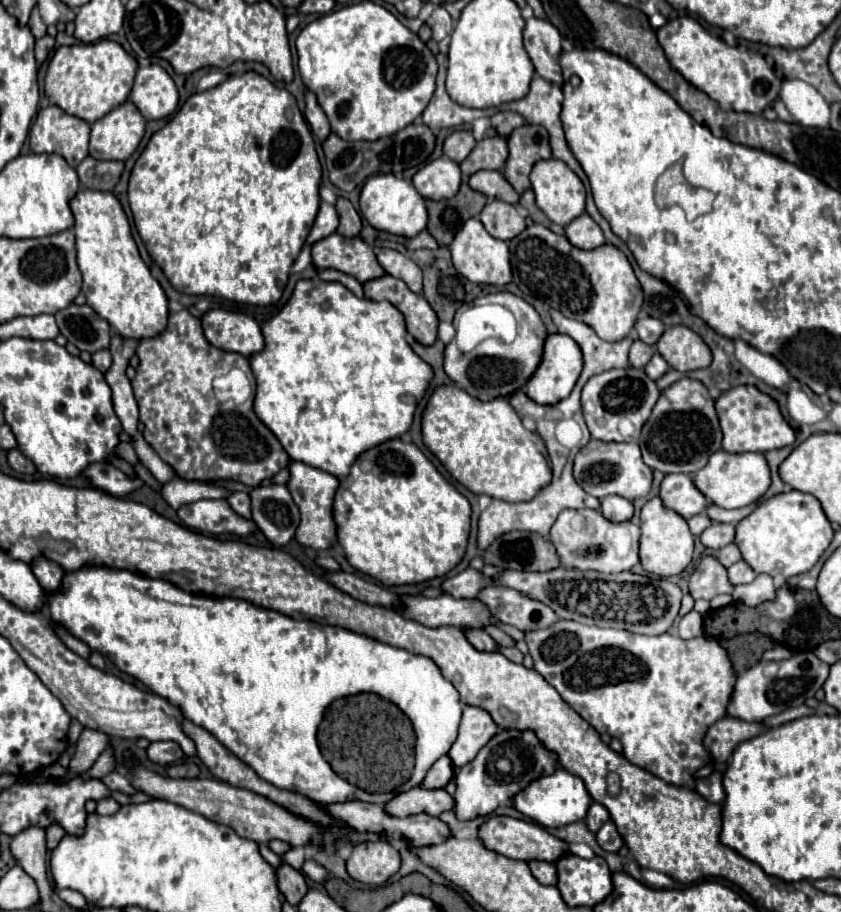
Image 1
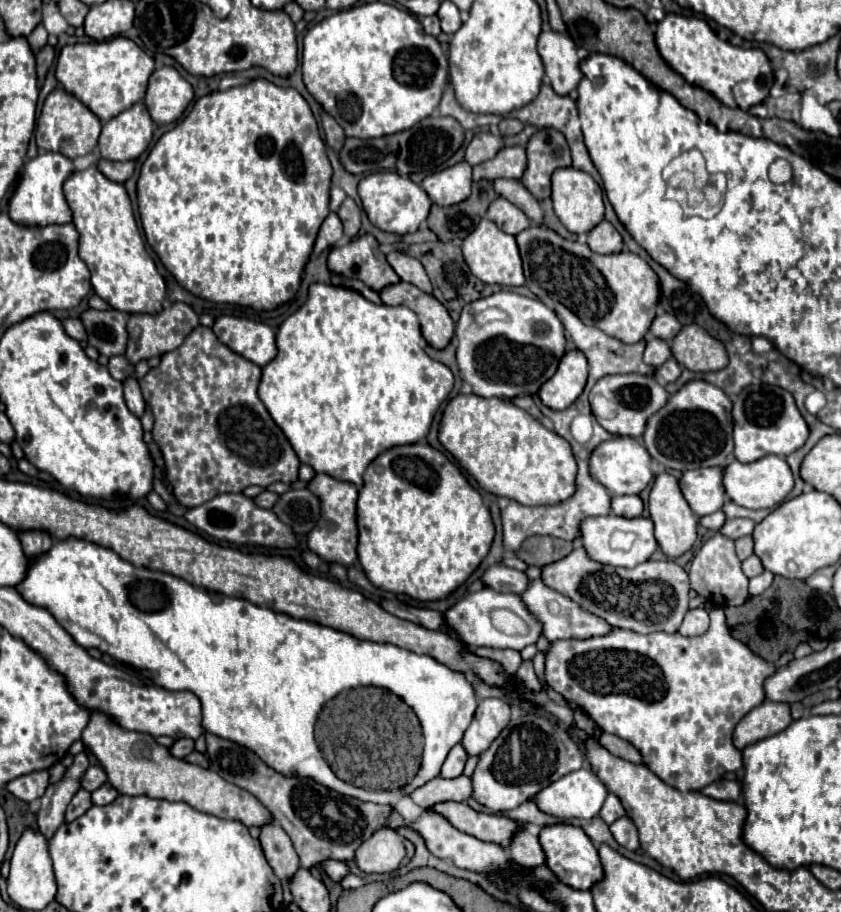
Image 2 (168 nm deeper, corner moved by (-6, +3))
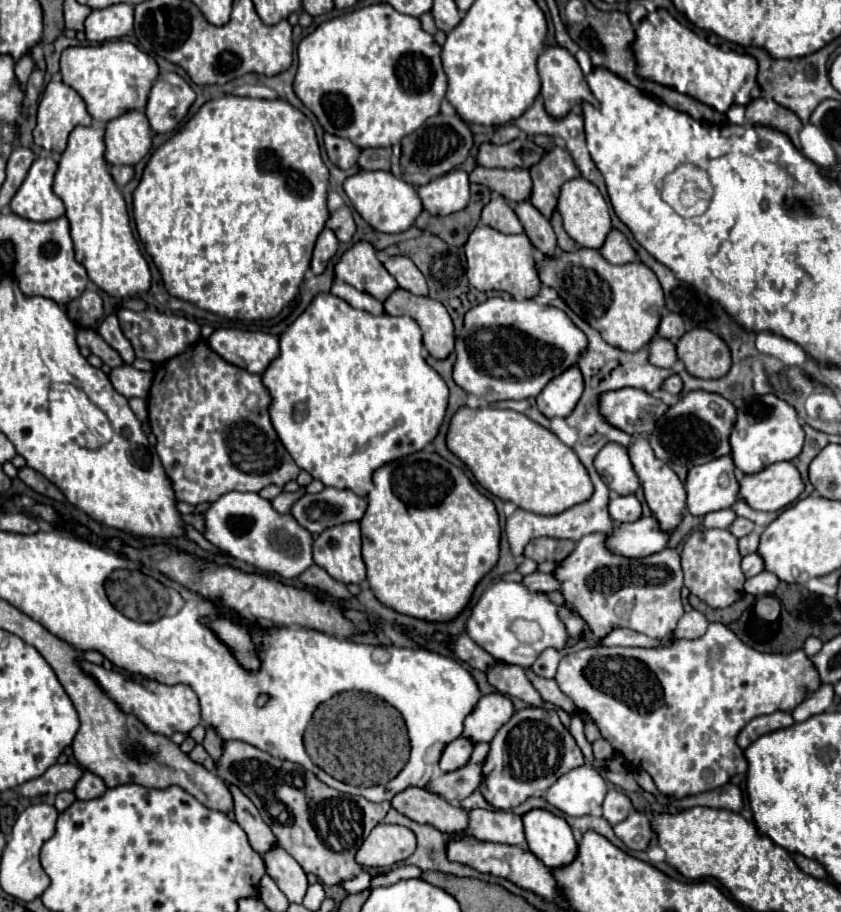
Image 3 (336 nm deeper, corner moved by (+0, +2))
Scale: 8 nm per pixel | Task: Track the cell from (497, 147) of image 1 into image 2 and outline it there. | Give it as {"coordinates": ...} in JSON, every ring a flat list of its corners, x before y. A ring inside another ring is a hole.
{"coordinates":[[508,146,496,154,496,158,474,166,474,180,520,180,526,170,526,150,522,146]]}

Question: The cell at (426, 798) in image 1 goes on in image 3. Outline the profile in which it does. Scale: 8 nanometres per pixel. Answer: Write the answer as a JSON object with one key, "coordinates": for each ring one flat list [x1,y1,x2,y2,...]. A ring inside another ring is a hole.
{"coordinates":[[468,763,452,773,444,773,442,777,430,781,426,791,444,797,452,805,458,805,462,799,472,795,480,783,482,783,482,765]]}

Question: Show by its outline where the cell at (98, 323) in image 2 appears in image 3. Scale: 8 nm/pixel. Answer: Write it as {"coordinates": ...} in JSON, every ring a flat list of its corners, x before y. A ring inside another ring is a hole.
{"coordinates":[[116,315,104,317,104,321,98,325,96,331,98,331,98,335,100,335,112,349,116,349,116,351,122,355,122,361,124,361,124,363,130,365,130,363,134,361,134,349,132,349,130,341,124,337]]}

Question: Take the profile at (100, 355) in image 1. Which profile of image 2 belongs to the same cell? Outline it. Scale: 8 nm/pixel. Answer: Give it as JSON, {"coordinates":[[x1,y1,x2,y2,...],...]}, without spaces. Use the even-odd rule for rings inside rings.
{"coordinates":[[112,356,110,364,108,364,108,370,120,382,124,382,124,380,134,376,134,366,124,356]]}

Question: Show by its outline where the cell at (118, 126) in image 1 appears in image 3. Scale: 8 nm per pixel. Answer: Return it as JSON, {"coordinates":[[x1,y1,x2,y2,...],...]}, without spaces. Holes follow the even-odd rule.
{"coordinates":[[128,111,112,119,106,125,104,143,110,165,136,165,150,149,150,125,144,111]]}

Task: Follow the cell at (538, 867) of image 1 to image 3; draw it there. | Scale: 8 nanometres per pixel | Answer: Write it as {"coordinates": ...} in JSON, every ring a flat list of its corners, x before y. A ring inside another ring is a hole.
{"coordinates":[[472,809,470,811,470,827,472,827,472,835,480,841,526,847,522,817,512,815,508,811]]}

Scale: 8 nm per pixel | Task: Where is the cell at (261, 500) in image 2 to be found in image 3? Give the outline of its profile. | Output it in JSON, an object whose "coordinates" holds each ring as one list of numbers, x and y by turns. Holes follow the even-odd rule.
{"coordinates":[[304,489,296,491,296,493,280,493,280,495,274,497,270,503,272,503,272,507,274,507,278,513,288,513,288,511,290,511,290,505,292,505,296,499,300,499,302,495,304,495]]}

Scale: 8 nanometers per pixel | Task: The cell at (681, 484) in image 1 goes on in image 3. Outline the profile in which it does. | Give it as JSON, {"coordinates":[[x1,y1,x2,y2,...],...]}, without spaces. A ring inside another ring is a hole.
{"coordinates":[[718,457,710,463,696,465,686,477,688,511,704,517,706,513,728,509,738,499,738,481,732,457]]}

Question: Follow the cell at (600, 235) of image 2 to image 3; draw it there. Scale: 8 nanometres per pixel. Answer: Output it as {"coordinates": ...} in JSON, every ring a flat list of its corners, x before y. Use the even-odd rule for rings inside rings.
{"coordinates":[[612,229,610,235,606,235,606,241,602,243,602,247,598,249,598,253,608,259,614,265,624,265,624,263,632,263,638,259,636,251,630,247,628,239,618,231]]}

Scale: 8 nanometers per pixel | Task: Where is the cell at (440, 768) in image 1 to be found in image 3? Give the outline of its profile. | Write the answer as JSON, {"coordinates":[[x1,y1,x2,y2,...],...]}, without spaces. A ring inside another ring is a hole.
{"coordinates":[[464,737,454,739,452,743,446,745,446,749,444,749,444,753,442,753,440,769,442,769,444,773,448,773,448,771,456,771,456,769,464,767,464,765,468,763,468,759,470,759,472,749,474,749,474,745,472,745,468,739,464,739]]}

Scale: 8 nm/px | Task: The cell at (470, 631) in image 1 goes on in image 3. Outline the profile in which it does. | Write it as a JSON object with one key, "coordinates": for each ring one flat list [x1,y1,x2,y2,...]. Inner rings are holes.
{"coordinates":[[496,663,494,667,490,667,490,671,486,671,486,677,488,677,488,683,496,687,500,693,518,697,536,707,542,705,542,697,526,679,522,667,510,665,510,663]]}

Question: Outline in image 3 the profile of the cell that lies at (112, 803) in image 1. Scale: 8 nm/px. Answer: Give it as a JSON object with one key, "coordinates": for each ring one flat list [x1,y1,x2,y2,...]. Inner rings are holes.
{"coordinates":[[84,771,82,779,78,781,78,785,76,785,76,789,74,789,74,795,76,795,76,799,80,799,80,801,98,799,98,797,102,797,104,793,106,793,104,781,102,781,98,775,90,773,90,771]]}

